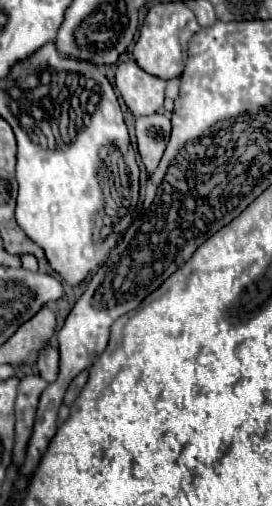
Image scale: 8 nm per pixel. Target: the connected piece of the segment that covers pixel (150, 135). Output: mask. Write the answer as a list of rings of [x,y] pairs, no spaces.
[[[152,114],[136,120],[136,144],[146,172],[152,174],[162,158],[162,152],[170,138],[170,118],[164,114]]]

